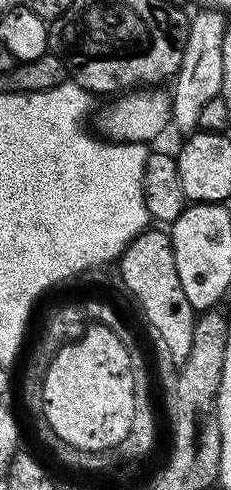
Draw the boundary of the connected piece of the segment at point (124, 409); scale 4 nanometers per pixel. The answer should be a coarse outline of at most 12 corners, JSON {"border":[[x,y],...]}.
{"border":[[92,324],[57,349],[39,399],[74,448],[114,450],[134,419],[126,344]]}

